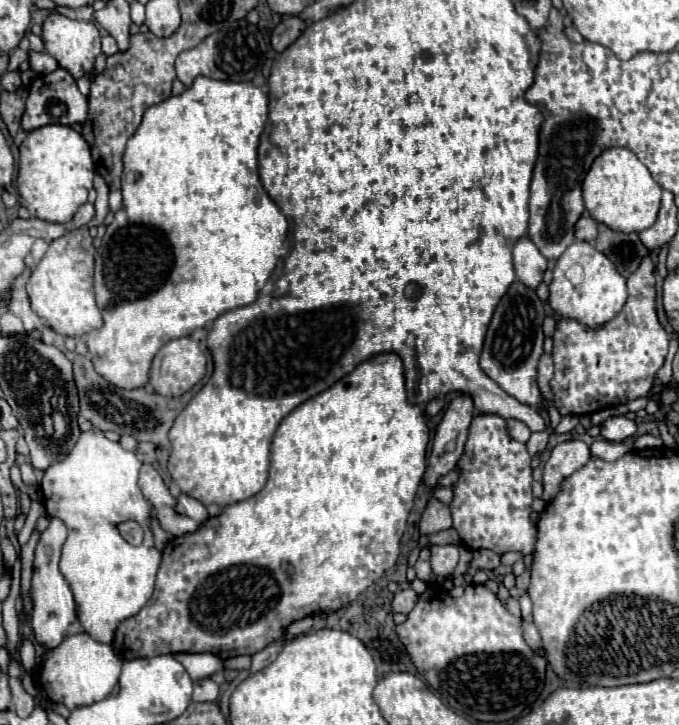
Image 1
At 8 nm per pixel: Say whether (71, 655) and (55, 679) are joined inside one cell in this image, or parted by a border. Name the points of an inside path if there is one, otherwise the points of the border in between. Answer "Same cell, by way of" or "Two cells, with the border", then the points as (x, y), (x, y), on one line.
Same cell, by way of (69, 669)

